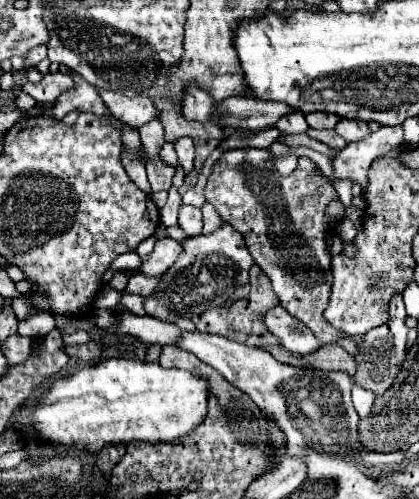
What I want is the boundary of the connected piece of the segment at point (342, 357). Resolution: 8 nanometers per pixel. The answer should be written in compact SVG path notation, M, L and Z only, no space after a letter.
M267 347L267 351L281 363L291 363L295 367L313 367L323 371L343 371L347 375L357 373L357 361L341 347L321 347L315 355L295 355L283 347Z

